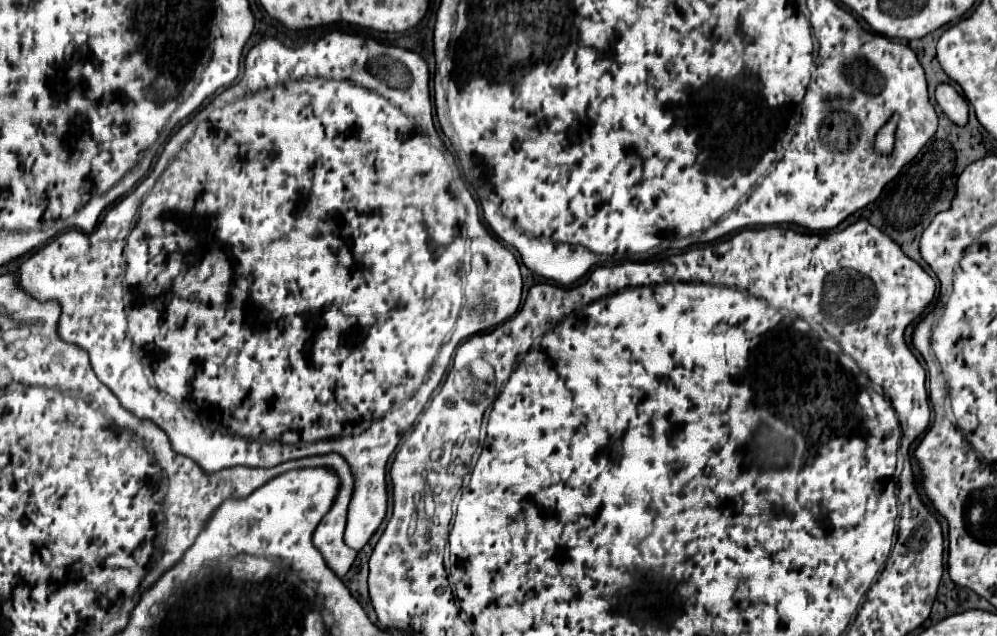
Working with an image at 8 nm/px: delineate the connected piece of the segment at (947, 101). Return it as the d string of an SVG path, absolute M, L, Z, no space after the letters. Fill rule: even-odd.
M946 83L938 85L936 101L952 123L956 123L956 125L968 123L968 103L964 101L964 97L960 97L956 93L956 89L952 85L946 85Z

